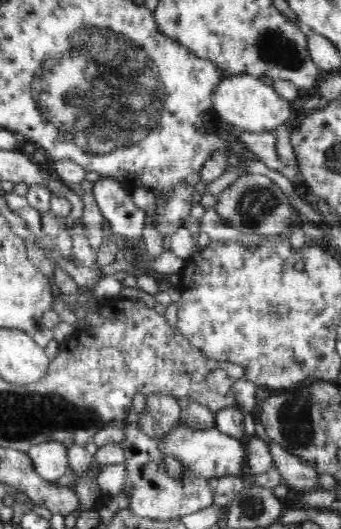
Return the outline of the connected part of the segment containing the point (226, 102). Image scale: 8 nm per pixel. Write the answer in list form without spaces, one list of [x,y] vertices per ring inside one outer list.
[[[245,73],[225,75],[213,92],[212,109],[224,122],[230,123],[238,130],[250,133],[272,131],[278,125],[289,125],[290,100],[282,98],[270,85],[263,83],[260,78]]]

